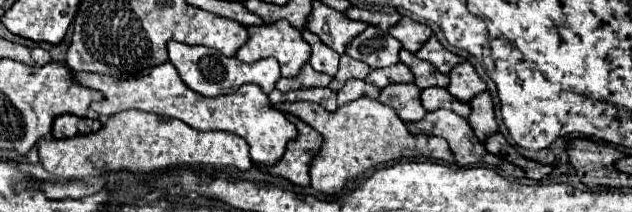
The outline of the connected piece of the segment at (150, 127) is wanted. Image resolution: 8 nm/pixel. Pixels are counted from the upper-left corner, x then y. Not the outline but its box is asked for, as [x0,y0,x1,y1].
[38,111,252,179]

